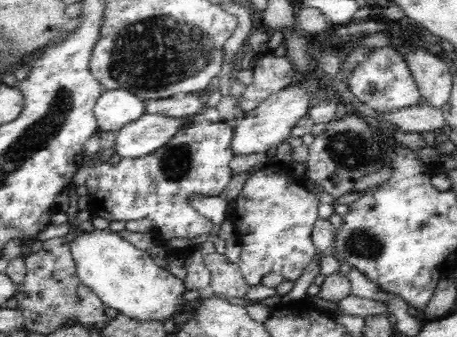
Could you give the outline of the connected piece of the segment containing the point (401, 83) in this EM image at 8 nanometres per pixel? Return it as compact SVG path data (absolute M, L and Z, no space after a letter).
M398 46L373 48L365 59L361 59L348 76L348 86L355 98L377 112L393 112L401 108L417 105L421 93L413 78L403 52Z

